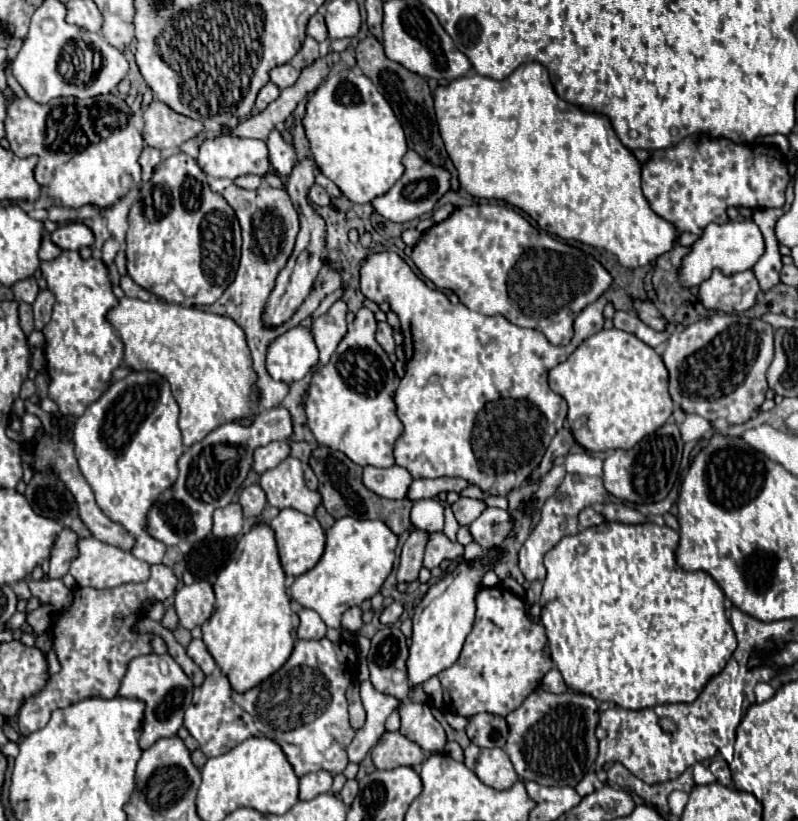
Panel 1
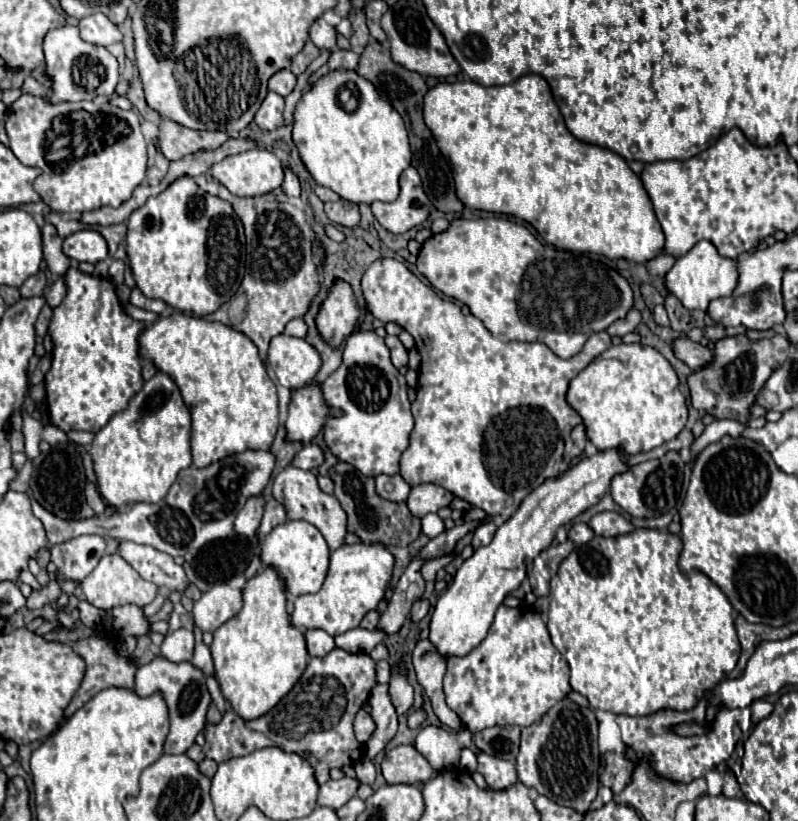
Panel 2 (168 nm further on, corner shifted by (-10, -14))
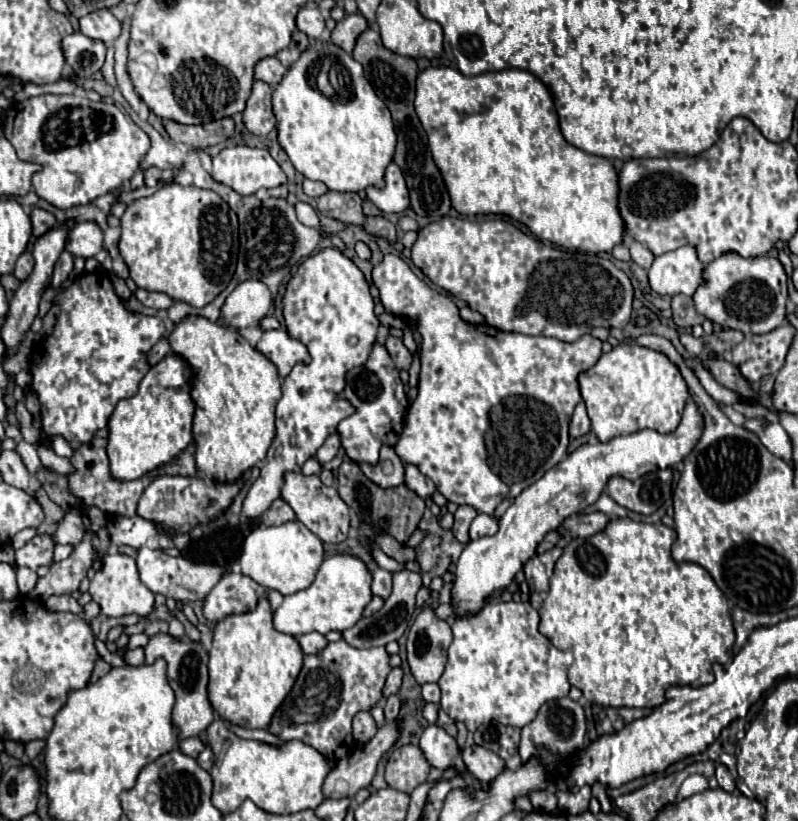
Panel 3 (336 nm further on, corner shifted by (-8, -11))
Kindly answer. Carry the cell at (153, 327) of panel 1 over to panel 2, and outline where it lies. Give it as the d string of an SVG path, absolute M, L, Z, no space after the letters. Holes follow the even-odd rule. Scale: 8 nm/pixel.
M173 313L145 327L139 353L177 383L189 407L195 467L207 467L229 453L271 447L279 425L277 389L247 335L217 321Z

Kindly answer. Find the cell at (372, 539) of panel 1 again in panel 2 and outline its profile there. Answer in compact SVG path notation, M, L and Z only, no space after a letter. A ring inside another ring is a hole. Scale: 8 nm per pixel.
M381 543L341 545L337 551L331 553L329 573L321 591L315 595L301 595L295 599L295 609L291 613L293 625L299 629L319 627L333 637L359 627L365 613L373 611L385 597L385 591L393 577L393 565L395 557Z

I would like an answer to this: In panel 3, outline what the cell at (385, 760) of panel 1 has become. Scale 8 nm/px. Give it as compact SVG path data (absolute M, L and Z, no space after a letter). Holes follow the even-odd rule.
M407 744L403 748L395 748L387 768L385 768L385 780L391 788L411 794L415 786L423 784L429 776L429 762L425 760L419 746Z

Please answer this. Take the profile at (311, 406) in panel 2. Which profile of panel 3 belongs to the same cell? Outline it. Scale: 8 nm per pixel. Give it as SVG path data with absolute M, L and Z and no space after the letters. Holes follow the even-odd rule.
M325 248L299 264L295 276L285 286L283 318L287 334L307 346L311 360L309 364L297 364L283 382L283 398L277 402L277 436L267 452L267 464L261 468L259 478L253 482L243 500L241 516L247 518L257 518L261 512L265 512L265 508L269 508L269 504L273 504L273 500L281 496L285 472L301 472L305 460L315 458L317 448L321 448L325 438L337 430L337 424L353 414L353 406L349 404L349 400L339 398L339 394L345 390L345 374L349 368L365 364L379 328L379 320L375 316L375 302L365 276L339 248ZM353 338L357 338L357 344L351 344Z

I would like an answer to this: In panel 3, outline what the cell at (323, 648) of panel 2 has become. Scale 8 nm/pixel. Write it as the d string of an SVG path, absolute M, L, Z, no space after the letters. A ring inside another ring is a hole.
M311 632L311 634L305 634L305 636L299 636L297 642L301 644L301 648L303 648L305 654L319 654L319 652L327 646L325 636L321 636L321 634L317 634L317 632Z

